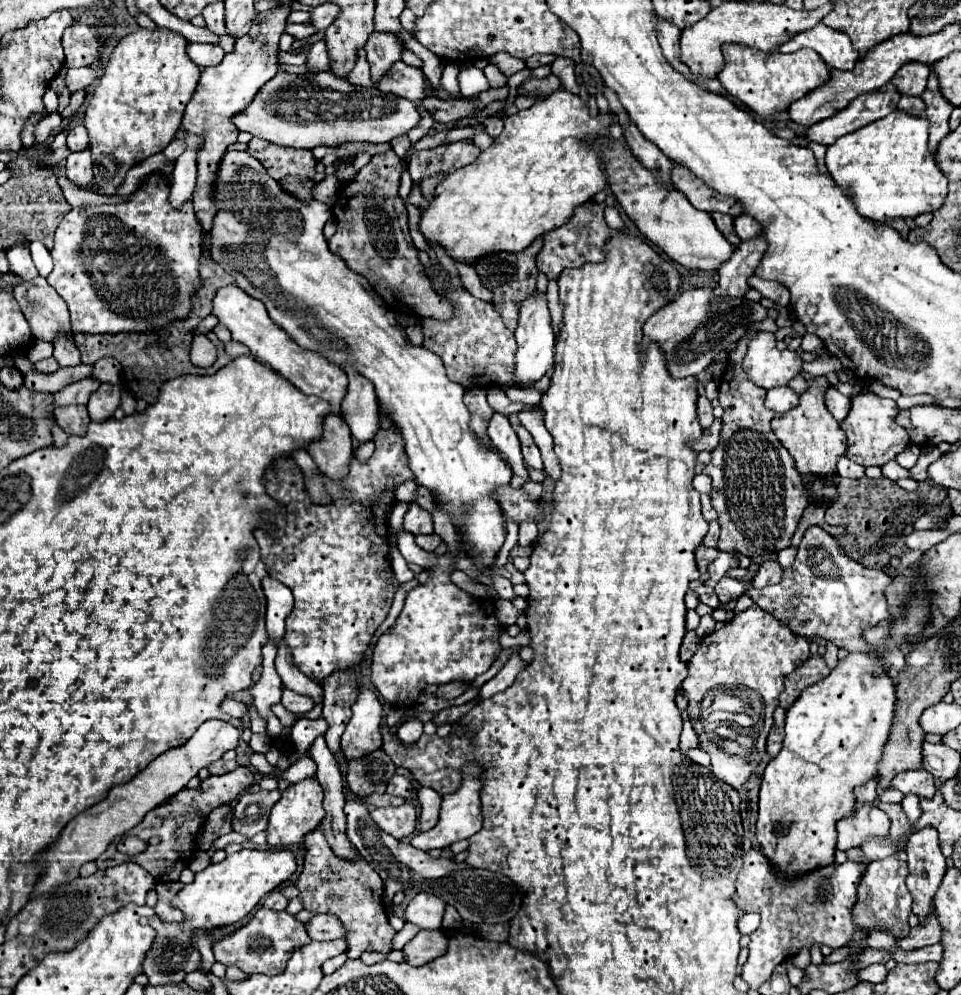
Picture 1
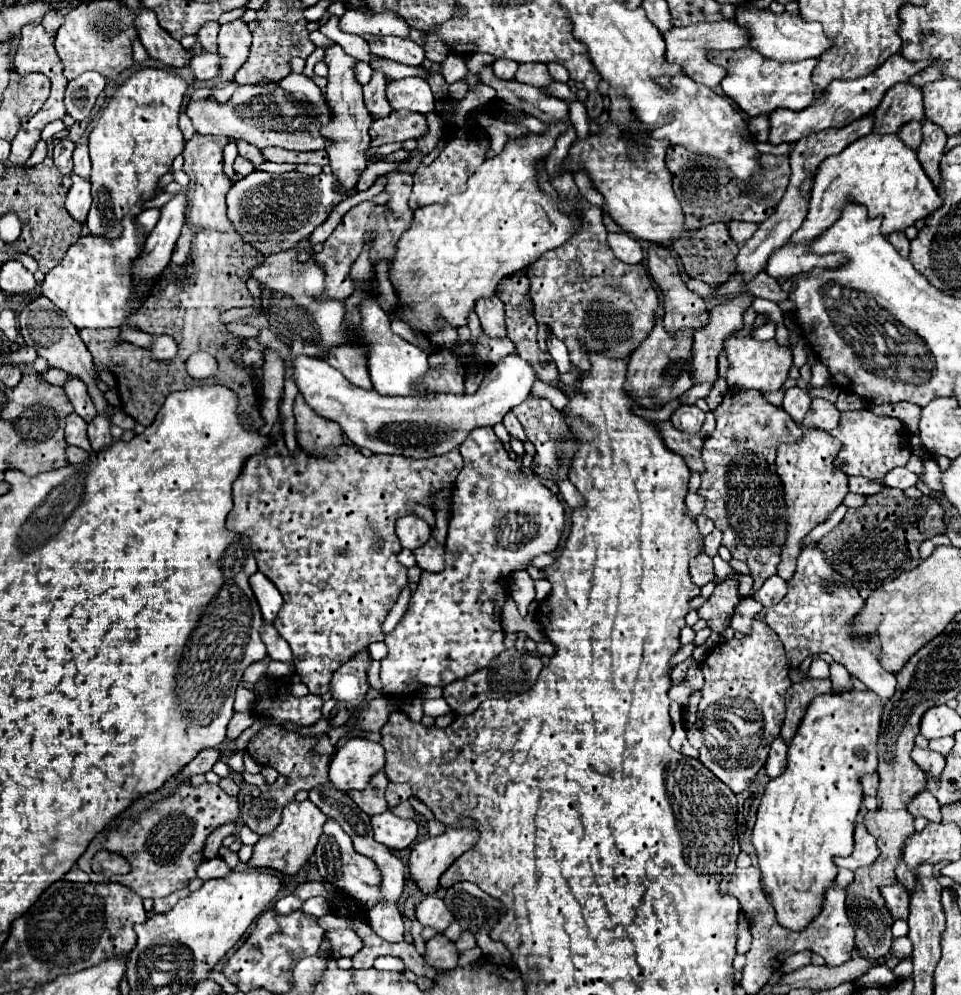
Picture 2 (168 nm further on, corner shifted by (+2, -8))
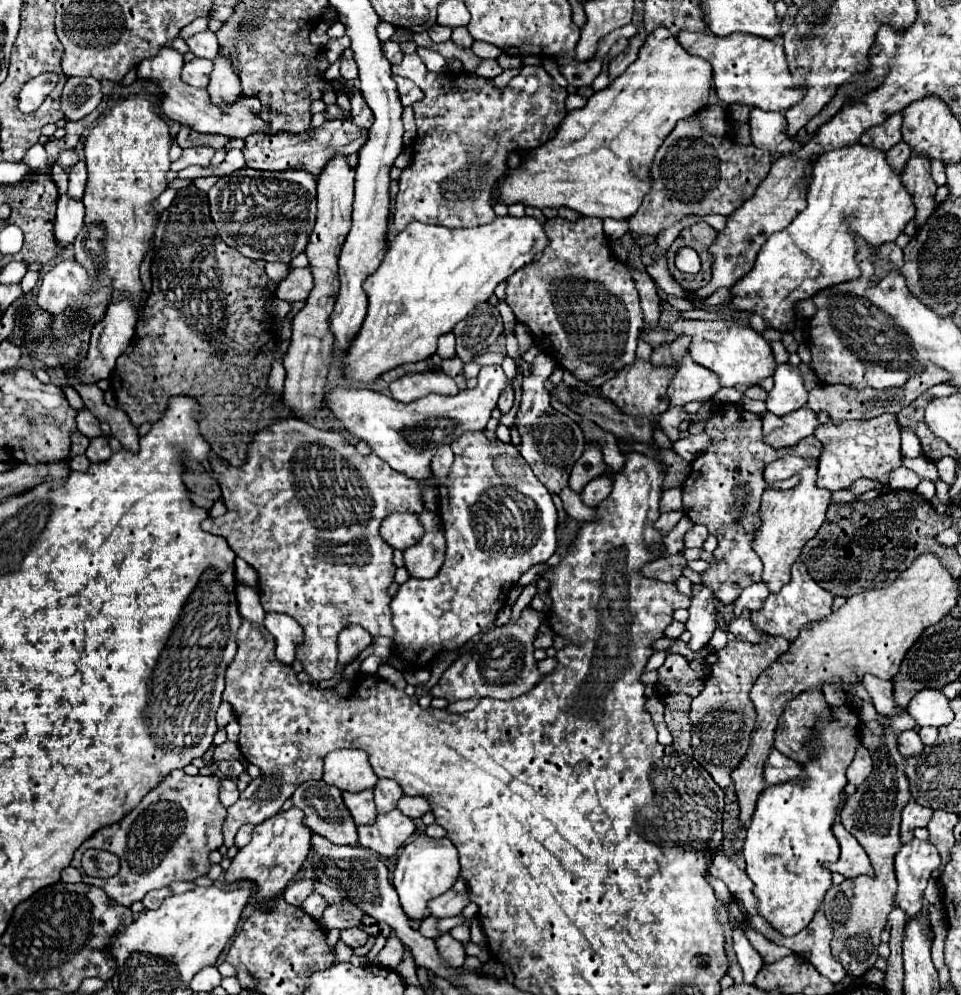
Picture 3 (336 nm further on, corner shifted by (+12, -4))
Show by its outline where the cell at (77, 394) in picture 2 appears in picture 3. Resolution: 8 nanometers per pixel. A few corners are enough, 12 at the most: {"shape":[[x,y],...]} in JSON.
{"shape":[[88,409],[76,413],[78,431],[86,437],[102,435],[98,419]]}

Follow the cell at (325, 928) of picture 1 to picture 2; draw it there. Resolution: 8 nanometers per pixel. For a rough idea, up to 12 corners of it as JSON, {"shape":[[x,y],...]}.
{"shape":[[332,929],[326,935],[332,951],[352,957],[364,947],[352,929]]}

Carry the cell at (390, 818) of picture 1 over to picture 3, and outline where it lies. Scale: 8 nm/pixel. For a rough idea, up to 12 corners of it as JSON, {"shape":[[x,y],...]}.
{"shape":[[394,809],[360,825],[362,847],[392,857],[416,827]]}

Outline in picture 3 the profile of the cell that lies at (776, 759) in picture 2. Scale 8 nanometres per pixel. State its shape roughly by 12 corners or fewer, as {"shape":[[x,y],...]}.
{"shape":[[774,747],[764,765],[766,783],[800,779],[802,769]]}

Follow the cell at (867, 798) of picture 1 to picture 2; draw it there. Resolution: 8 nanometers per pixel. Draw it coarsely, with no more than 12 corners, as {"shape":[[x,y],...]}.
{"shape":[[878,773],[862,775],[864,795],[876,795]]}

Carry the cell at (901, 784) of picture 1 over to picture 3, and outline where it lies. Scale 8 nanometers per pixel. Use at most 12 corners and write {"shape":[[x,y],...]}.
{"shape":[[914,799],[902,811],[902,843],[910,841],[912,829],[926,827],[932,817],[928,807]]}

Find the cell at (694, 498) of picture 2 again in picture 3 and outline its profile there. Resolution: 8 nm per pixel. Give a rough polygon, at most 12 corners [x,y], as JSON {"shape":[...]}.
{"shape":[[666,511],[656,525],[666,535],[682,517],[684,511]]}

